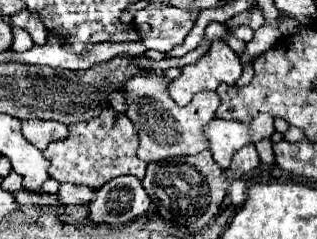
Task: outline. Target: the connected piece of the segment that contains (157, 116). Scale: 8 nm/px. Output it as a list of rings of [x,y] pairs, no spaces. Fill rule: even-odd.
[[[146,72],[128,78],[128,102],[126,102],[126,116],[132,120],[140,146],[138,158],[144,162],[156,162],[172,156],[188,156],[198,154],[208,148],[208,140],[202,134],[202,126],[214,118],[214,110],[218,108],[218,94],[216,92],[202,92],[192,98],[188,106],[178,106],[168,94],[170,80],[164,72]]]

